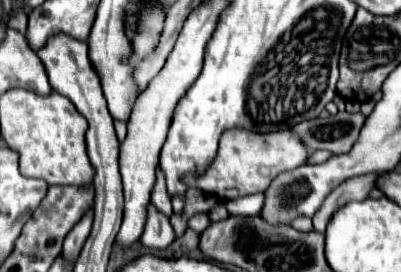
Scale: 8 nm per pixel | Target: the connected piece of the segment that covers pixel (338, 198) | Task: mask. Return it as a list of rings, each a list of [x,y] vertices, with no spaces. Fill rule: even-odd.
[[[365,174],[365,176],[355,176],[349,178],[347,182],[339,184],[329,196],[327,200],[321,204],[321,208],[313,214],[313,228],[317,232],[325,232],[327,222],[331,220],[331,216],[345,204],[353,202],[353,200],[365,200],[369,190],[375,188],[375,180],[379,178],[379,174]]]

